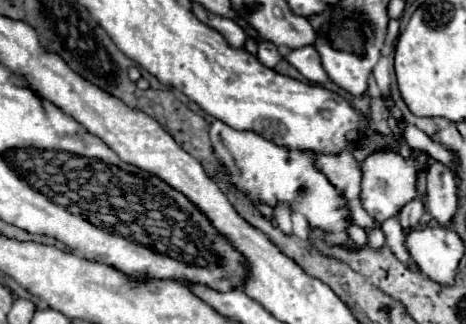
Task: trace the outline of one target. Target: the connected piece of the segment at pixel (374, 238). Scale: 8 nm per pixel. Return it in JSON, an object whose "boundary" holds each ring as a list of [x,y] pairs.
{"boundary":[[[377,226],[377,228],[367,230],[367,234],[369,234],[369,246],[371,246],[371,248],[381,250],[381,248],[385,246],[385,236],[383,236],[383,232],[381,232],[381,228],[379,228],[379,226]]]}

